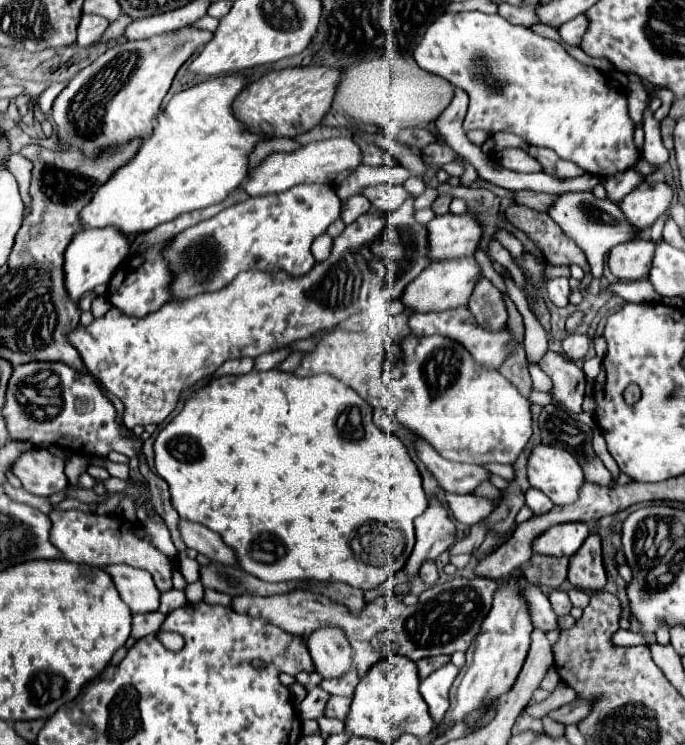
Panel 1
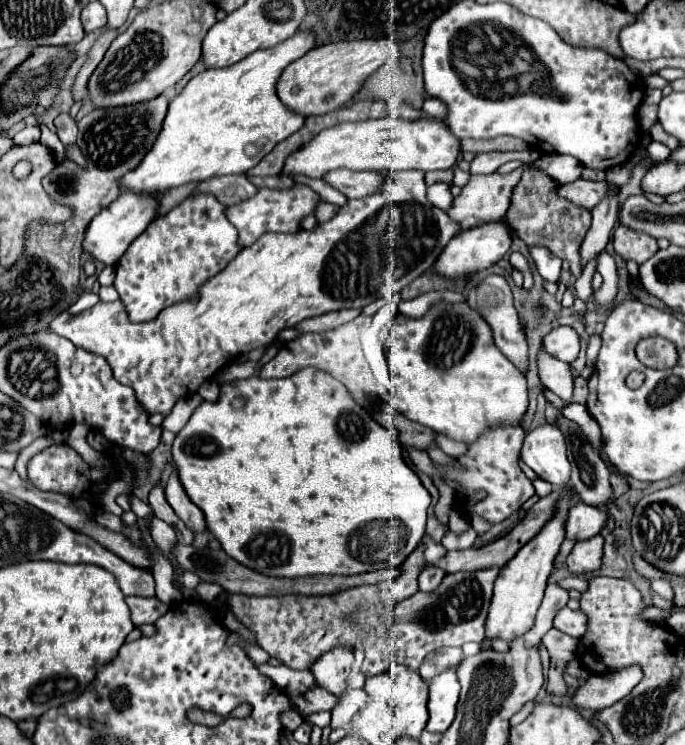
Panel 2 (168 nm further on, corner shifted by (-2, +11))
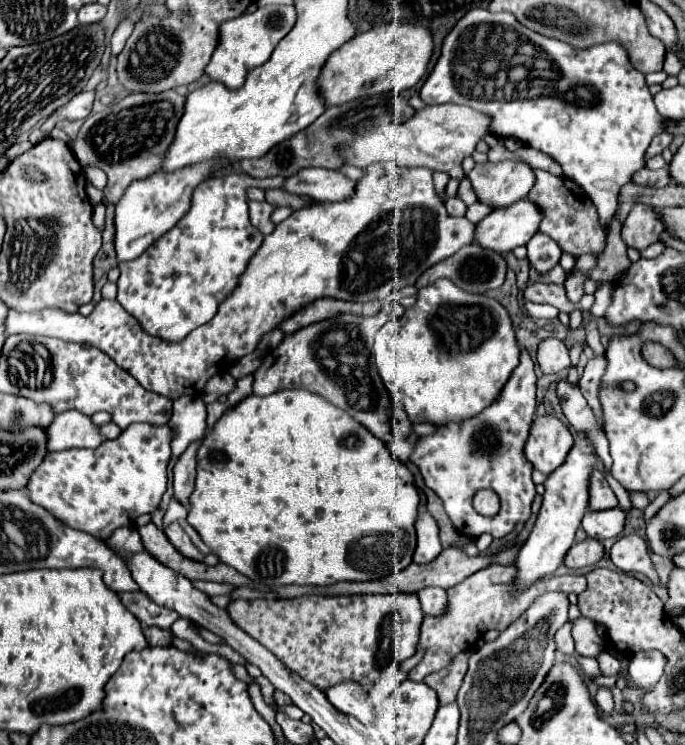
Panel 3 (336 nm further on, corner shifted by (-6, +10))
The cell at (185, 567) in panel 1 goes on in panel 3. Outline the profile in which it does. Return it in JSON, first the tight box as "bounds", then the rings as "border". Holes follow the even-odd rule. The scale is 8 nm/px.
{"bounds":[192,581,234,595],"border":[[[194,581],[192,583],[196,589],[200,589],[202,593],[206,593],[206,595],[228,595],[234,587],[230,587],[230,585],[222,585],[222,583],[212,583],[212,581]]]}

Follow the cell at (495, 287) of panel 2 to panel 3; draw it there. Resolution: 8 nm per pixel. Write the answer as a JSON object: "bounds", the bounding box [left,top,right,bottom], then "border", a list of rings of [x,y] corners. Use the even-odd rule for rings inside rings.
{"bounds":[410,347,536,539],"border":[[[522,347],[520,351],[520,365],[514,369],[510,381],[504,385],[502,395],[490,409],[484,409],[478,413],[478,417],[472,417],[470,421],[462,421],[462,425],[442,425],[434,435],[422,437],[412,455],[410,461],[420,469],[426,485],[434,489],[452,519],[454,527],[458,533],[476,539],[482,533],[490,533],[492,537],[504,537],[508,535],[516,523],[524,523],[530,517],[530,503],[536,497],[534,483],[532,483],[532,465],[524,457],[524,443],[530,433],[530,425],[534,419],[534,409],[536,409],[536,373],[534,373],[534,361],[530,353]],[[478,489],[492,489],[500,495],[500,511],[494,517],[484,517],[474,511],[472,507],[472,497],[476,495]]]}

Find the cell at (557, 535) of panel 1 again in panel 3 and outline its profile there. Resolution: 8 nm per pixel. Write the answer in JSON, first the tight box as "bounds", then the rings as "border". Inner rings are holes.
{"bounds":[582,507,624,541],"border":[[[618,507],[606,511],[586,511],[582,519],[582,527],[588,533],[588,537],[598,541],[616,537],[624,527],[624,511]]]}

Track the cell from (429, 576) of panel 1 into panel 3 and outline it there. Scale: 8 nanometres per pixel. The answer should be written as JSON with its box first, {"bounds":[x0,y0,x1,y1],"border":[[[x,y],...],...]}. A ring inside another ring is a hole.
{"bounds":[418,587,446,615],"border":[[[426,587],[418,593],[418,597],[426,615],[438,615],[446,609],[446,591],[442,587]]]}

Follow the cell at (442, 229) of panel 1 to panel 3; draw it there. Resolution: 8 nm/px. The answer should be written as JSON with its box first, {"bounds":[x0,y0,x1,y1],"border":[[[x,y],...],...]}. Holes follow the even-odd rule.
{"bounds":[468,161,532,209],"border":[[[488,161],[476,165],[468,177],[478,201],[490,209],[514,205],[532,187],[532,169],[520,161]]]}

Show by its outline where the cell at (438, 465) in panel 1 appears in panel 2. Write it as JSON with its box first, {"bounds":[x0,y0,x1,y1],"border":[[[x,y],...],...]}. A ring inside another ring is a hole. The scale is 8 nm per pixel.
{"bounds":[260,307,436,450],"border":[[[382,307],[378,308],[373,315],[368,315],[366,310],[362,309],[356,320],[352,320],[340,328],[320,332],[320,334],[302,334],[302,336],[286,342],[280,348],[280,352],[260,370],[260,378],[286,378],[306,366],[324,370],[330,376],[334,376],[336,380],[340,380],[348,388],[350,396],[354,396],[354,402],[360,404],[378,424],[382,424],[384,428],[390,428],[392,432],[398,430],[398,438],[404,446],[416,446],[420,450],[426,450],[430,444],[436,446],[436,442],[432,442],[432,430],[402,416],[392,406],[392,394],[384,386],[378,384],[384,383],[382,381],[389,376],[382,345],[377,340],[379,328],[385,325],[380,324],[381,316]]]}

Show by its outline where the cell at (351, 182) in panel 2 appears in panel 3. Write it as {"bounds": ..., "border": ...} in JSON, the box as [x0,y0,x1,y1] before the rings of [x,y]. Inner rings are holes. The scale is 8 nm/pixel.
{"bounds":[284,167,356,201],"border":[[[310,167],[288,177],[284,189],[296,195],[308,195],[314,201],[344,201],[354,195],[356,181],[338,169]]]}

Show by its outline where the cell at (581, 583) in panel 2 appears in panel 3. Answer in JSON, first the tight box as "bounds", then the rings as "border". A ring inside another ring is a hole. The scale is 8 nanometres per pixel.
{"bounds":[408,565,586,681],"border":[[[490,565],[470,577],[466,577],[462,583],[450,587],[448,593],[448,605],[442,615],[424,615],[424,621],[420,625],[420,641],[418,649],[424,651],[422,661],[408,673],[410,679],[422,681],[426,675],[442,669],[452,661],[452,657],[460,651],[470,651],[476,645],[476,635],[482,637],[490,629],[508,629],[512,621],[516,621],[530,603],[546,593],[546,591],[562,591],[562,593],[582,593],[586,589],[586,577],[584,575],[562,575],[562,577],[544,577],[542,581],[534,583],[530,589],[526,589],[522,595],[512,595],[512,581],[516,577],[514,565]]]}

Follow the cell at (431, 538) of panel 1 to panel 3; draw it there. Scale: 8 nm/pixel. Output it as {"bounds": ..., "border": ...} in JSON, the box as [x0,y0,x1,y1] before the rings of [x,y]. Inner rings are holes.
{"bounds":[226,593,424,691],"border":[[[414,593],[236,599],[228,603],[226,611],[242,631],[320,691],[342,679],[356,679],[370,689],[380,677],[398,675],[400,663],[416,653],[424,617]]]}

